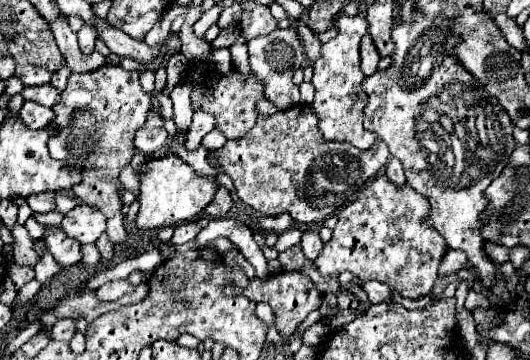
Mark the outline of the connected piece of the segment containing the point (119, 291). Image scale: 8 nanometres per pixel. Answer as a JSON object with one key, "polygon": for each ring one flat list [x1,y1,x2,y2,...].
{"polygon":[[111,281,111,283,105,283,103,287,99,287,95,293,101,301,115,301,119,297,123,297,125,293,133,293,135,291,135,285,131,285,131,281]]}

